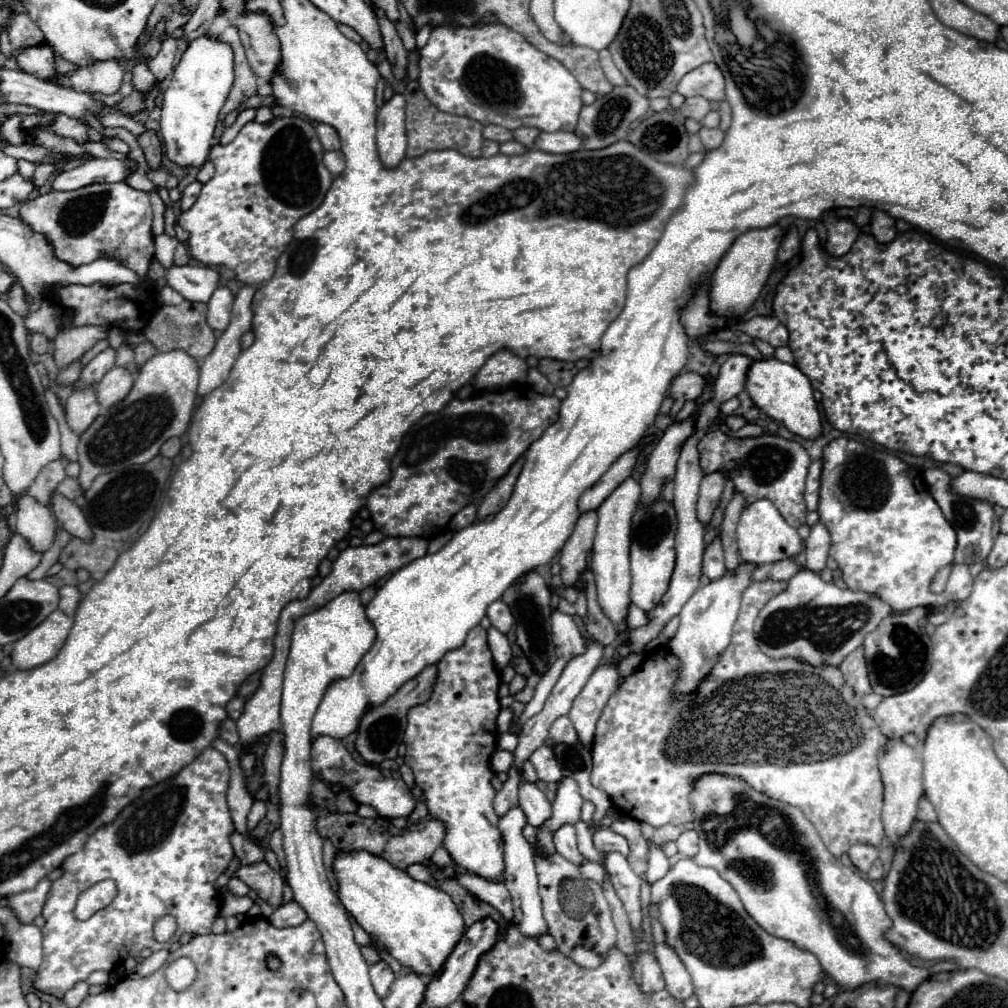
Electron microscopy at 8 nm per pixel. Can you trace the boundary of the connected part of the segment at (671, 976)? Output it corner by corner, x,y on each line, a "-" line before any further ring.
650,906
650,916
652,916
652,932
654,932
654,940
656,940
656,960
662,968
664,980
666,980
666,992
678,1000
686,1000
694,994
690,974
682,966
682,962
678,960
674,950
666,944
664,930
662,930
660,922
656,920
656,916
658,916
656,906

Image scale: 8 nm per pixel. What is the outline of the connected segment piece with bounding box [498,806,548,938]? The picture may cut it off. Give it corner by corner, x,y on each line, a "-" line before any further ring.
520,806
512,808
508,814
504,814
500,818
500,832
502,832
502,840
504,840
504,886
508,888
508,892
512,894
514,900
514,918
512,918
512,926
516,926
522,934
536,938
540,934
546,934
546,922
542,918
542,900
538,894
538,878
536,878
536,868
534,868
534,854
532,854
532,846
528,844
528,840
522,836
522,830
526,826
526,816
522,812

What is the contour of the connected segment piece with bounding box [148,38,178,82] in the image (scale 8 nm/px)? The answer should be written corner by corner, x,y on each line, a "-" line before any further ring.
166,38
166,40
162,42
162,46
160,46
160,52
148,60
148,68
150,68
150,72
156,76
158,82
162,82
162,80
170,74
170,70
172,70
172,66
174,66
176,50
178,50
176,40
174,40
174,38

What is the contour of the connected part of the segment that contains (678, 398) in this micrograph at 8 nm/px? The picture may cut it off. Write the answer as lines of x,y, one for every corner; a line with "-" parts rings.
694,372
678,374
672,380
672,386
670,386
670,396
674,400
670,416
676,416
680,412
680,408
684,406
686,400
696,400
696,386
698,386
698,396
700,396
702,390
704,390
704,382
706,382
704,376
694,374

